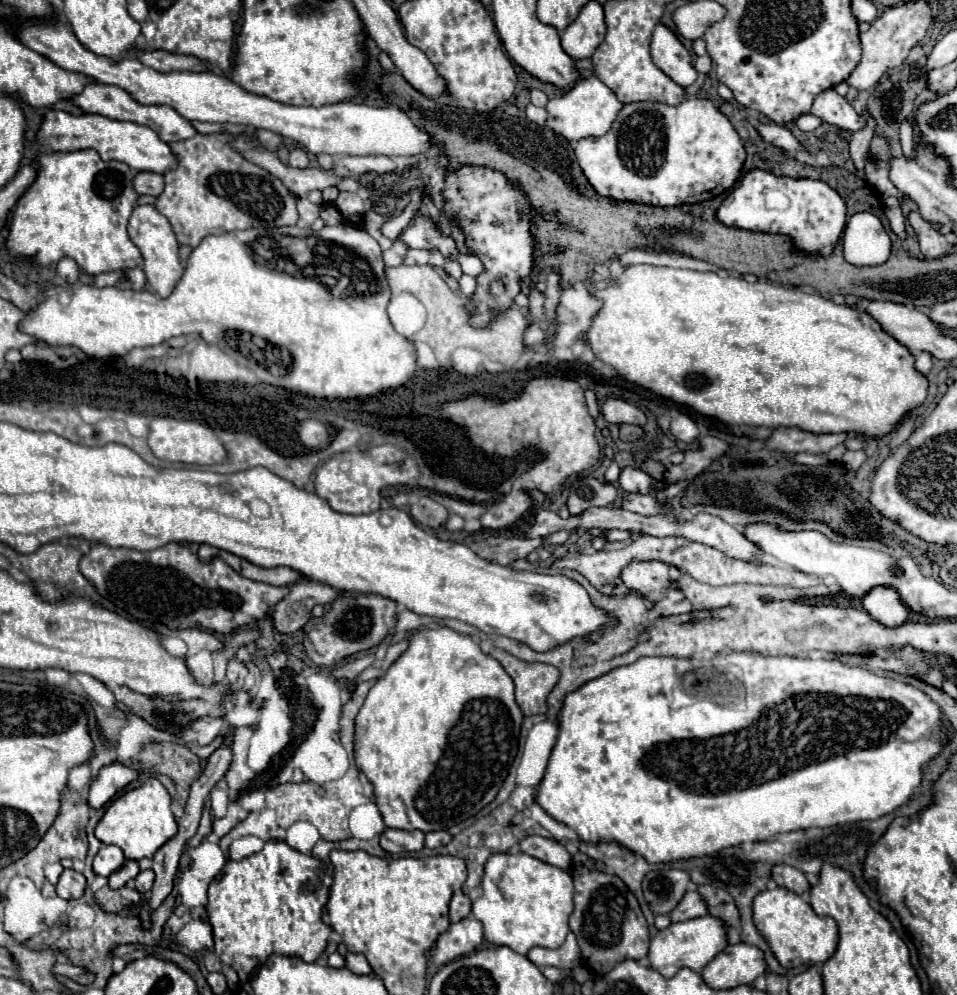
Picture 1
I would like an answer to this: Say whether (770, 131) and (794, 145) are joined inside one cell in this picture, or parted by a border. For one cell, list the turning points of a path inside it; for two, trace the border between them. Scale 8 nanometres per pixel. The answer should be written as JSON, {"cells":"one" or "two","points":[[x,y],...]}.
{"cells":"one","points":[[785,136]]}

